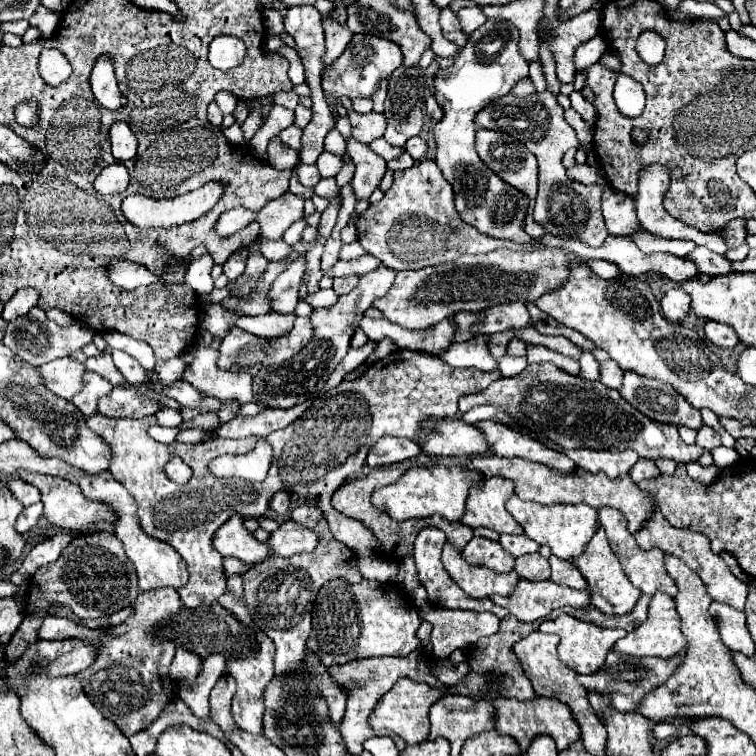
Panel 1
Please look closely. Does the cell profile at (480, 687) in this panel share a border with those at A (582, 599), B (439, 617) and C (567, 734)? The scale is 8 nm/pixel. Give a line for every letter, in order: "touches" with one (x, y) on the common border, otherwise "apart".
A: touches (523, 620)
B: touches (485, 636)
C: touches (514, 698)

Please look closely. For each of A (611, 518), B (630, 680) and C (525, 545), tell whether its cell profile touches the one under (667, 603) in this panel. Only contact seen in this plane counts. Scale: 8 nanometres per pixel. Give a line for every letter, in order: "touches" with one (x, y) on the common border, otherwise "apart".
A: touches (663, 592)
B: touches (647, 656)
C: apart

